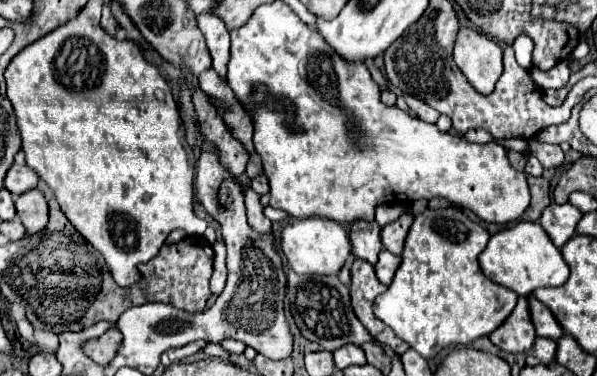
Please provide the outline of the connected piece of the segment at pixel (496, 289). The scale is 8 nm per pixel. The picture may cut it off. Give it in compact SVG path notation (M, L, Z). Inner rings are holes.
M426 208L422 214L416 214L404 242L402 264L388 290L374 300L374 314L424 358L436 356L442 348L470 344L480 336L488 336L510 316L518 300L512 290L488 280L478 266L478 254L486 248L488 238L486 228L472 222L458 208Z

